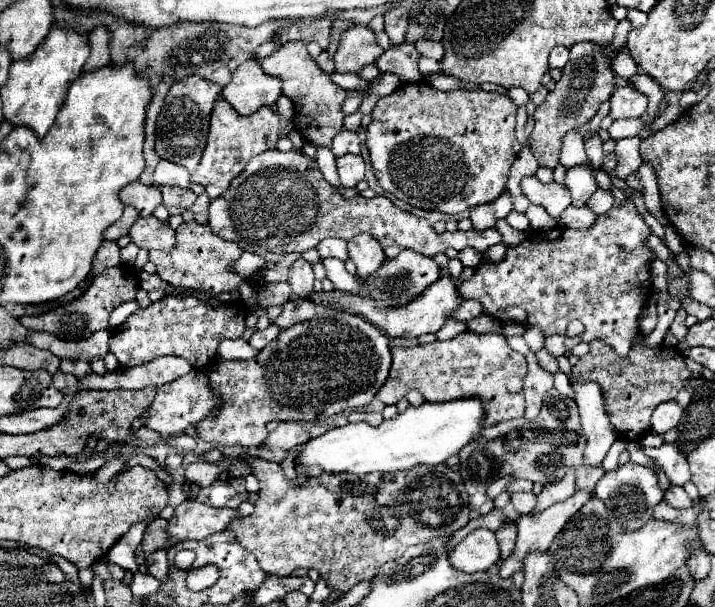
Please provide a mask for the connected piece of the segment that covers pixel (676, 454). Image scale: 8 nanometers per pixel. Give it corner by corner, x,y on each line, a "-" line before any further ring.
676,443
670,445
662,445
662,447
643,447
639,444
644,453
648,457
654,457
656,463
664,469
664,473
668,475
670,483
676,485
684,485
690,481
690,469
688,469
688,461
686,457
680,453
680,449
676,447

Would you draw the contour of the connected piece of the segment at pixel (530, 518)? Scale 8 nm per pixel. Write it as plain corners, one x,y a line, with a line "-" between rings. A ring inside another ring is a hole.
576,491
562,503
548,507
540,515
524,515
518,519
518,537
512,555
502,563
500,575
512,577
516,571
524,569
524,559
532,551
546,551
556,537
556,533
566,525
566,521
590,499
588,491

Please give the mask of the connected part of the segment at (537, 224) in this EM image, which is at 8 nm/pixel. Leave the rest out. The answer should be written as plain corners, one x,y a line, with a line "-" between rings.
530,205
524,215
528,217
530,227
536,231
546,231
558,225
558,219
550,219
550,215
542,207
536,207
536,205

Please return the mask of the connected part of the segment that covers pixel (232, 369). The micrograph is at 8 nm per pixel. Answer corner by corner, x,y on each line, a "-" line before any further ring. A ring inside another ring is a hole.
322,309
314,319
282,329
278,339
264,347
254,359
248,361
220,361
210,371
210,383
214,391
220,391
224,407
220,415
208,417
196,425
198,435
210,443
258,447
266,439
266,425
270,421
304,421
316,423
348,409
360,409
368,405
378,389
386,383
392,367
390,339
358,315

